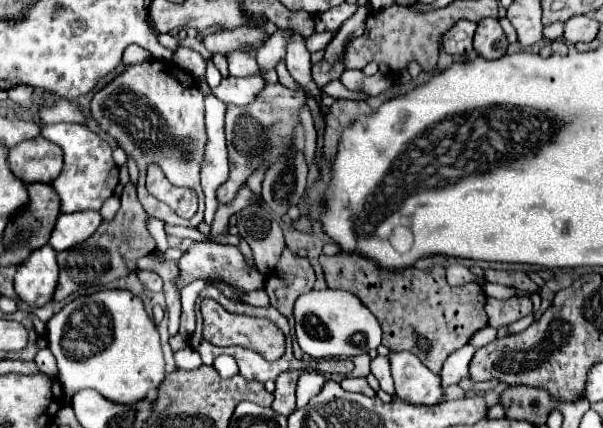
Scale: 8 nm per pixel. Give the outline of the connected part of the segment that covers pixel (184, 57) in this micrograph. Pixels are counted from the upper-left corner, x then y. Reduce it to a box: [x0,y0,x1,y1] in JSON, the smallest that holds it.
[173,48,207,78]

